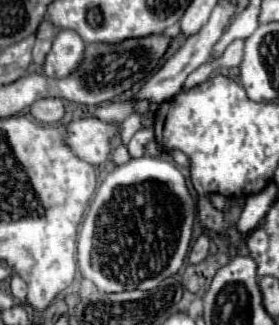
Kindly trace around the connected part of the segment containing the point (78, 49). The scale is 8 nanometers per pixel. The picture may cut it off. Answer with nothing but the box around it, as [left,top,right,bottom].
[43,31,85,79]

